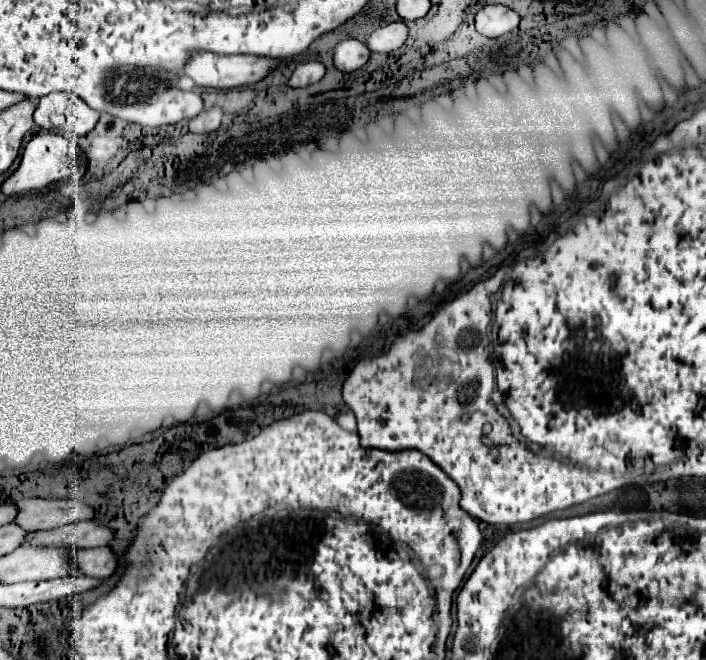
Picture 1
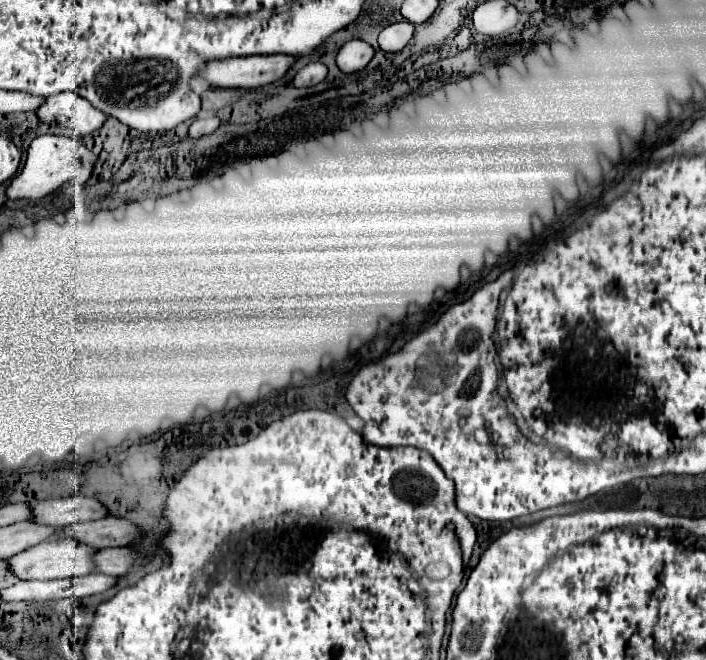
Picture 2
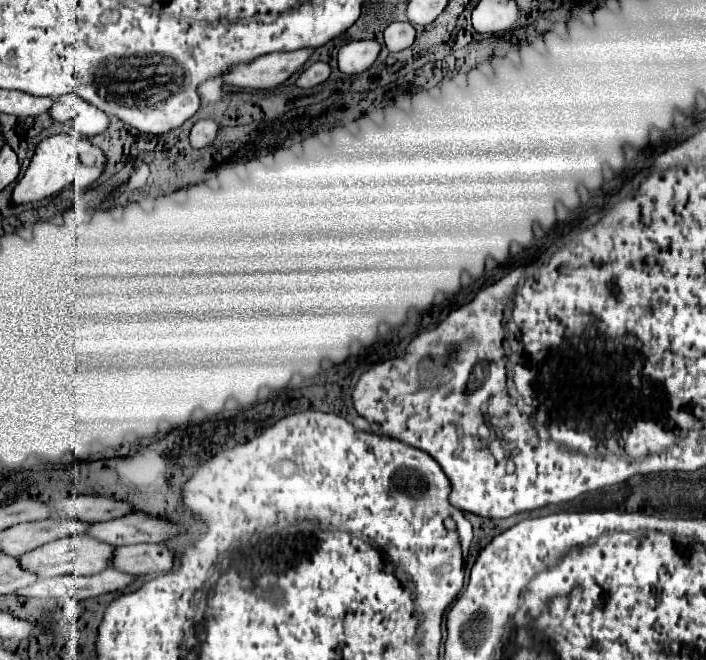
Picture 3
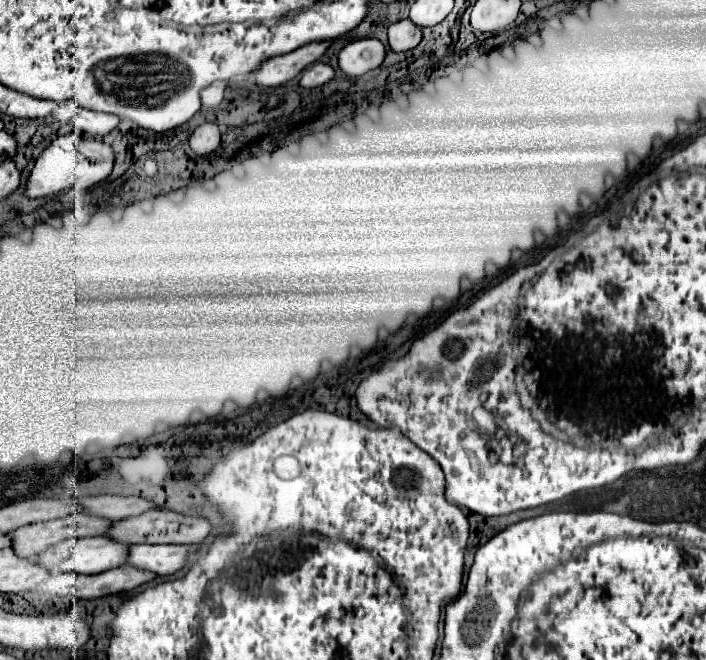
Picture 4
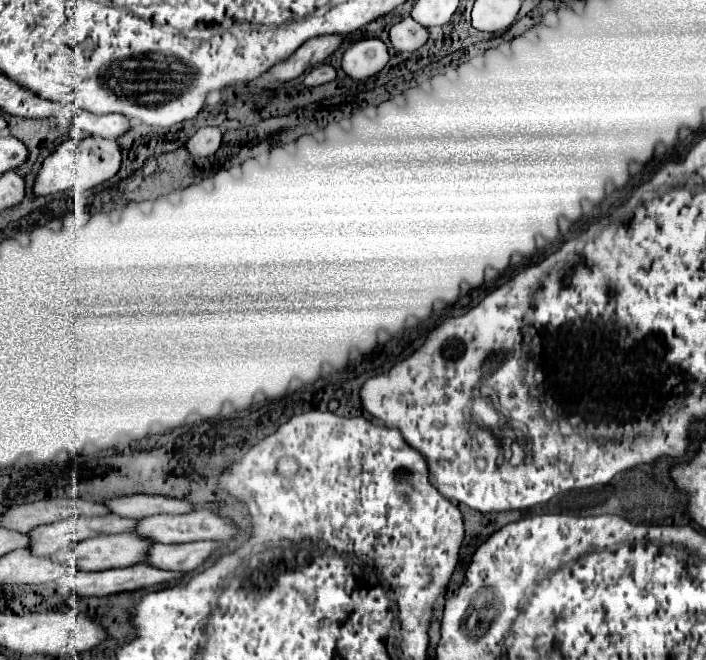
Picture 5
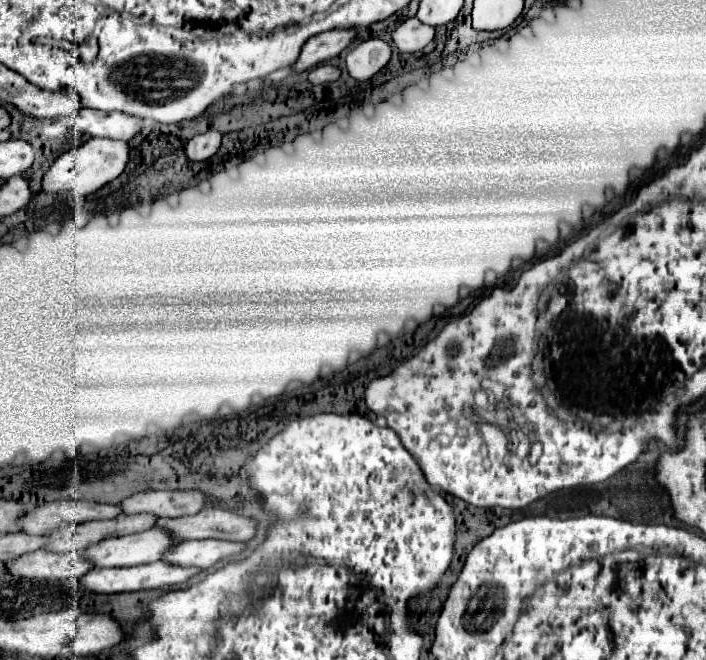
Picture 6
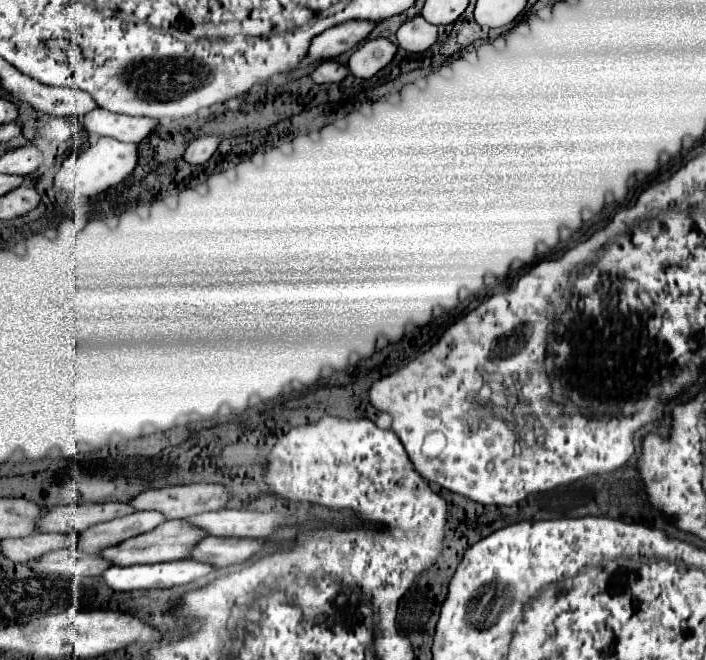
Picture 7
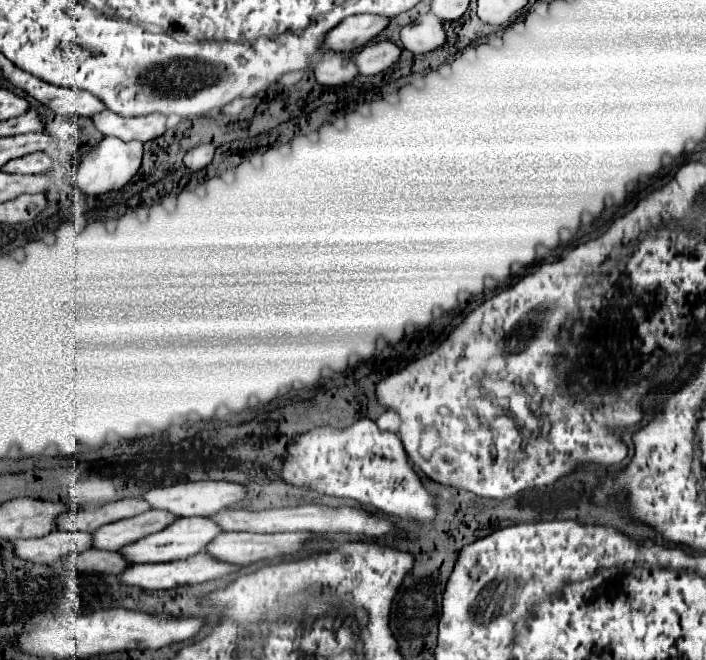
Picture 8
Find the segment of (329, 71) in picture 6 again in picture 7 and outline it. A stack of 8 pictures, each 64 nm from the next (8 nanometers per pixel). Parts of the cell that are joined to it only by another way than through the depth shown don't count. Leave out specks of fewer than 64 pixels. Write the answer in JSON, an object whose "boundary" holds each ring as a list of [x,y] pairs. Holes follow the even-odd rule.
{"boundary":[[[326,60],[326,62],[322,62],[322,64],[318,64],[314,68],[314,72],[310,74],[310,78],[316,84],[332,84],[332,82],[342,82],[346,74],[348,74],[346,66],[334,62],[334,60]]]}

